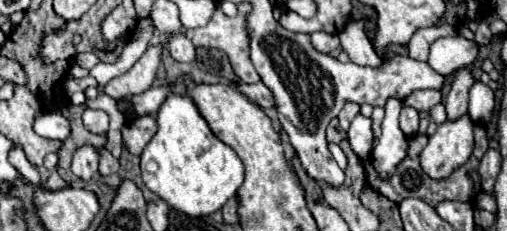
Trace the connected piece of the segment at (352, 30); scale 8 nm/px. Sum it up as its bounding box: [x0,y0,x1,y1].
[338,20,382,68]

